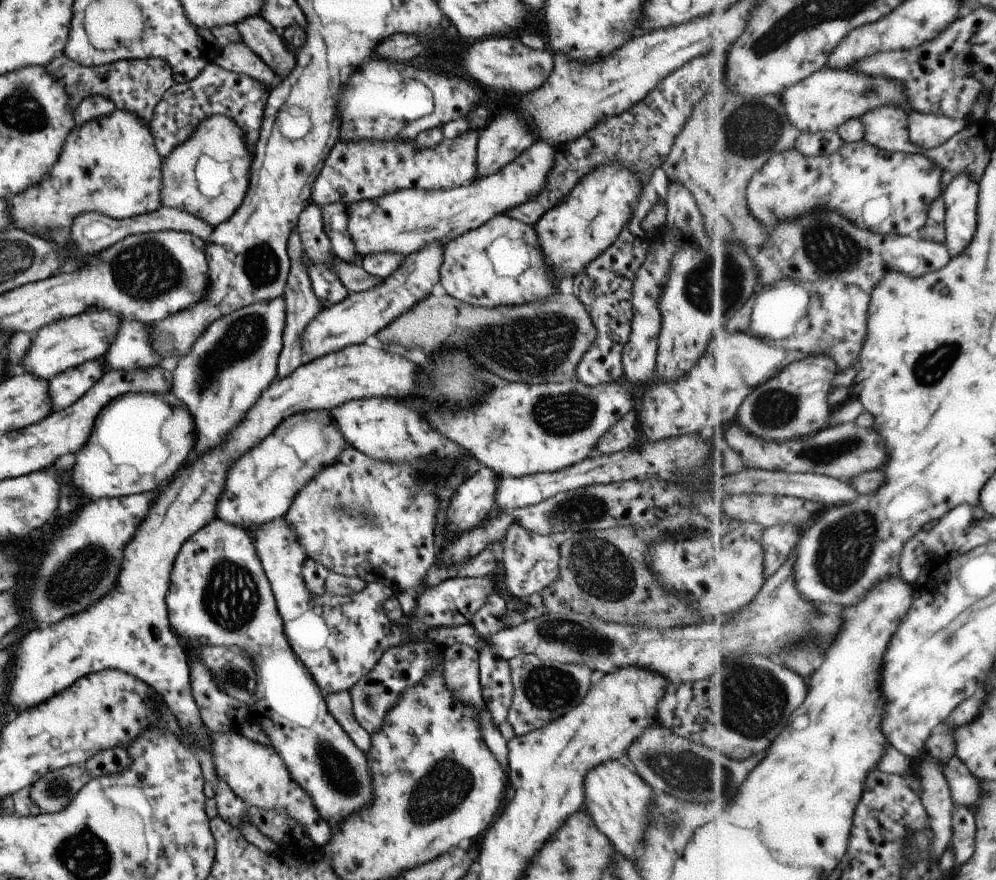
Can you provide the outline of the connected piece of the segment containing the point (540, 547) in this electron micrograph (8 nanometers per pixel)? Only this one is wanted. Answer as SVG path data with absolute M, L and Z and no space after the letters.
M513 523L502 541L501 566L505 572L504 584L507 590L520 600L541 593L553 584L559 576L560 539L556 535L540 535Z

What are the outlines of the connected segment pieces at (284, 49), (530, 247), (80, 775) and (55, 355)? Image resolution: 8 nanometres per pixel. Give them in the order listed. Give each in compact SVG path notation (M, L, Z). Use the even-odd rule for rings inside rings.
M261 16L244 18L236 24L243 41L262 59L275 75L284 78L294 68L293 51L283 40L280 32Z
M504 213L494 216L488 223L482 224L475 230L466 232L458 236L455 240L446 244L443 248L443 262L439 271L439 282L442 283L446 293L461 302L476 307L487 307L492 309L499 305L517 306L540 303L550 299L557 291L561 280L559 276L549 267L545 261L545 255L538 239L534 226L520 223L518 220L506 217ZM520 232L522 232L522 242L524 242L524 252L522 256L528 258L529 268L519 276L497 276L495 266L489 258L488 246L496 238L506 234L506 250L508 256L520 254Z
M82 765L56 769L32 784L29 797L42 813L62 812L91 778Z
M90 309L82 314L70 316L70 318L50 322L48 326L40 328L33 334L31 344L20 362L20 366L25 373L50 381L57 374L85 362L102 361L102 356L105 358L108 348L116 340L120 324L122 324L121 317L106 309Z

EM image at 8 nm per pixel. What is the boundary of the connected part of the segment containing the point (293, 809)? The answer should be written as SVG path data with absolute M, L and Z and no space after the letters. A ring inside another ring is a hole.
M209 732L211 751L218 778L222 778L230 789L249 807L259 807L266 811L284 811L306 829L317 848L324 847L333 836L330 826L315 812L313 799L299 788L290 777L284 762L270 745L259 744L245 738L241 733L212 735Z

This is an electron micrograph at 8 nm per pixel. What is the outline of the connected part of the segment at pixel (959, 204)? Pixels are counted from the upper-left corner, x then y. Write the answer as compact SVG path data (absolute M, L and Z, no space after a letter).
M962 174L945 191L948 207L946 243L954 256L964 254L976 236L980 190L980 182L976 182L970 174Z

